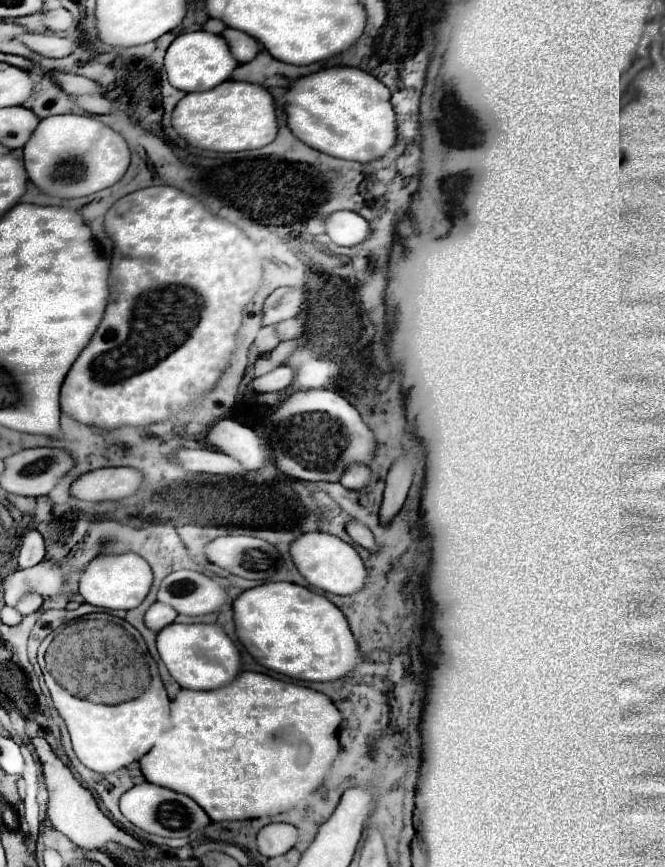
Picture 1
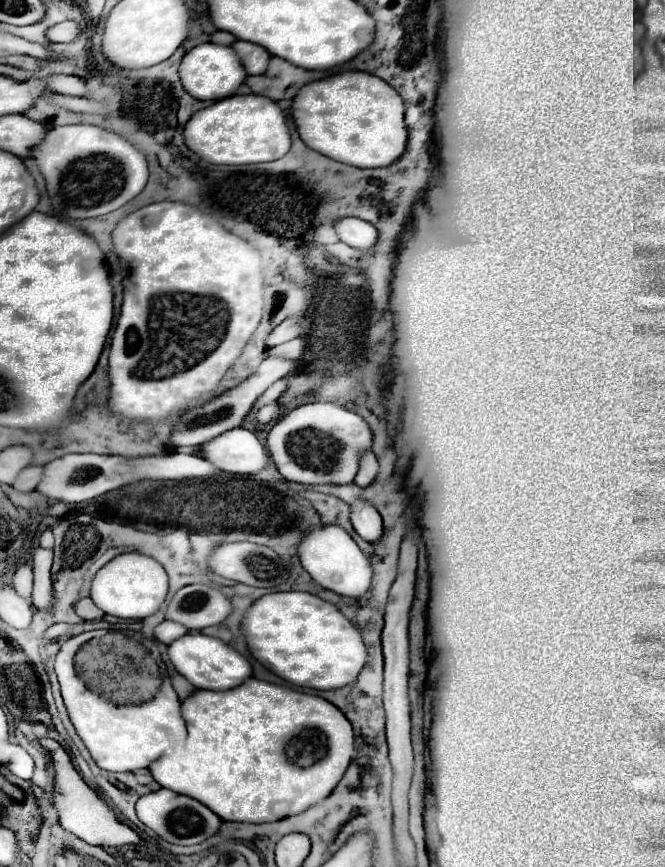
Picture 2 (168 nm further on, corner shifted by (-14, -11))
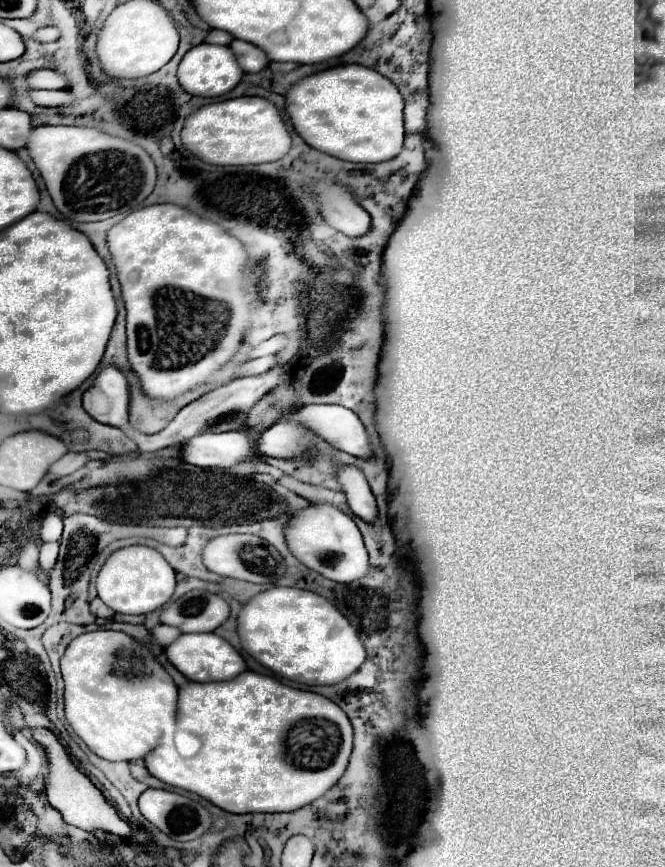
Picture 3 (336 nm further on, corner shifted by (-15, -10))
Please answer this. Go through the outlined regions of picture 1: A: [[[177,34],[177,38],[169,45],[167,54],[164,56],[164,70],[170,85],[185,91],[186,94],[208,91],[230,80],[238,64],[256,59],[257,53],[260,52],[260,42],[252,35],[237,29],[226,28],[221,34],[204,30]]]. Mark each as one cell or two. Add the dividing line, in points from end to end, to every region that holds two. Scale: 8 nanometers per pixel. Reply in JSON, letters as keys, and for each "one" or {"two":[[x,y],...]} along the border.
{"A":{"two":[[221,34],[232,56],[238,63]]}}

